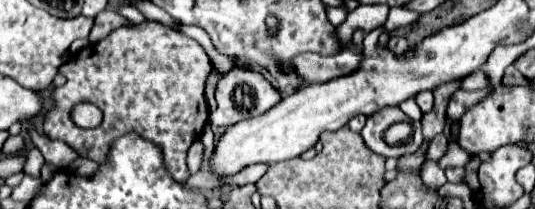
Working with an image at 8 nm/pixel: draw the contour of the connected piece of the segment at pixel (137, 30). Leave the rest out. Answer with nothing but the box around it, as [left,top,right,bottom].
[44,21,212,183]

